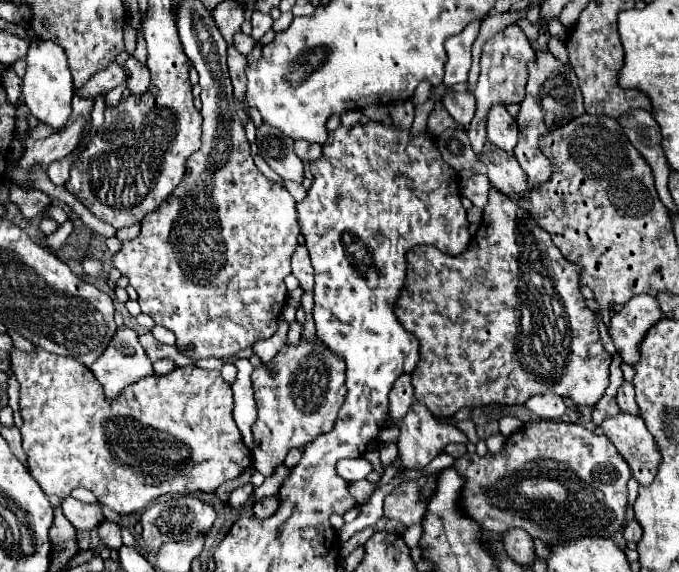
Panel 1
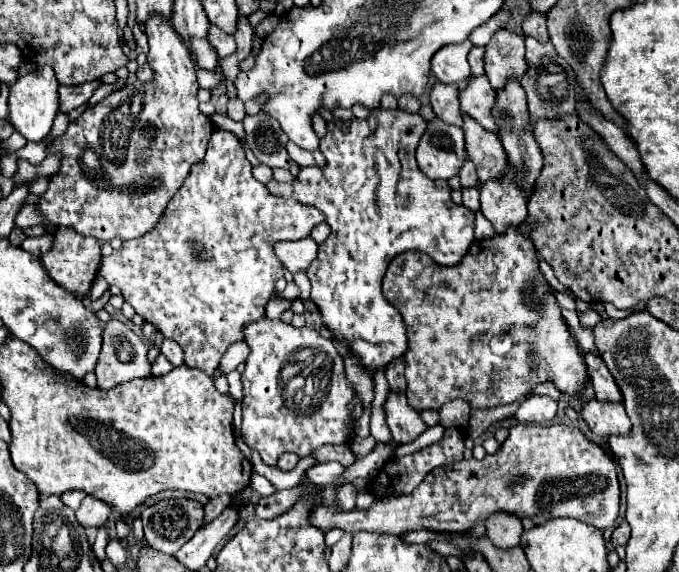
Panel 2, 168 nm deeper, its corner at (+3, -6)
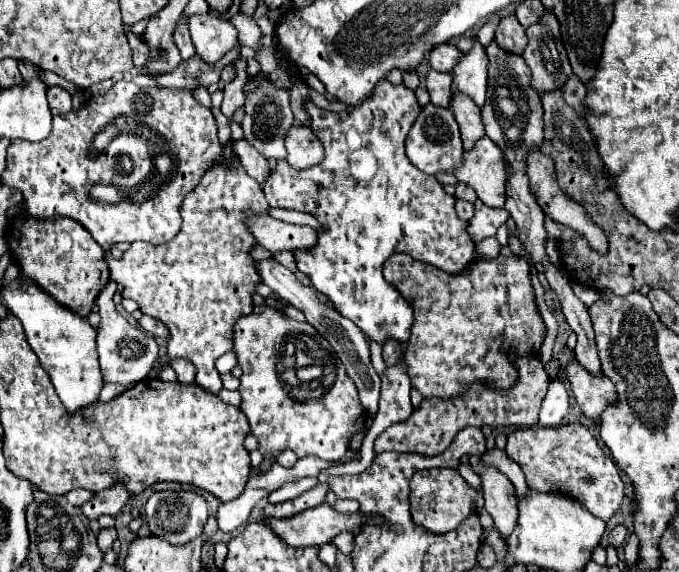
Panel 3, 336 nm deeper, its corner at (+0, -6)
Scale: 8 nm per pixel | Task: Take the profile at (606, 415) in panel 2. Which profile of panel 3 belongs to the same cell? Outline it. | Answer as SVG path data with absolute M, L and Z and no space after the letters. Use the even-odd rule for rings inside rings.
M571 360L567 364L567 378L571 384L571 390L587 418L599 420L599 412L607 404L615 402L615 386L607 376L595 376L587 372L577 360Z

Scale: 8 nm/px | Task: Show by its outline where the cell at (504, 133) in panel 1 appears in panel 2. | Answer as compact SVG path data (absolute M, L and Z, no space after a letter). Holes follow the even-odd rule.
M486 76L470 78L468 86L460 90L462 112L472 116L484 130L496 134L496 120L492 116L494 102L496 102L496 92L492 90Z

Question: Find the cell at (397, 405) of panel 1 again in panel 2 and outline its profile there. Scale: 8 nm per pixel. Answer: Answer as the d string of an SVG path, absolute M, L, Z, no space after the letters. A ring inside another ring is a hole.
M394 360L388 368L386 368L386 378L390 384L392 392L404 392L404 388L408 386L404 380L404 360Z

